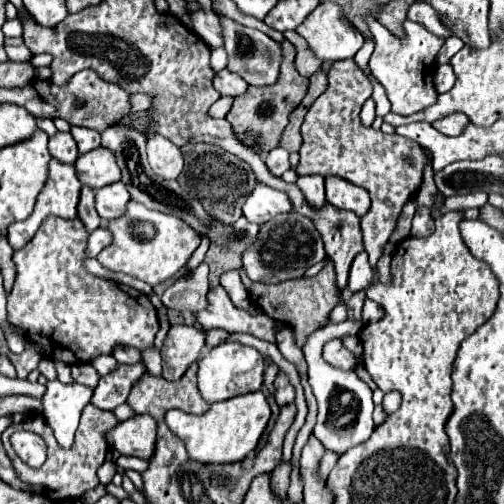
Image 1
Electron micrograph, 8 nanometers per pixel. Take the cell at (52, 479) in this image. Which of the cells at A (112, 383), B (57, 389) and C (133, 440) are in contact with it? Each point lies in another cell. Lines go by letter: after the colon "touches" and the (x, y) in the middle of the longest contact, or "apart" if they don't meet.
A: touches (100, 407)
B: touches (54, 433)
C: touches (108, 432)

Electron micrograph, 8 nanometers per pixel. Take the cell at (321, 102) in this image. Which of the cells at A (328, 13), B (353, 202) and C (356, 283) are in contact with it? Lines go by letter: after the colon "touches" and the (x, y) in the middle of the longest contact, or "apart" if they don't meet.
A: touches (344, 59)
B: touches (355, 185)
C: touches (370, 266)

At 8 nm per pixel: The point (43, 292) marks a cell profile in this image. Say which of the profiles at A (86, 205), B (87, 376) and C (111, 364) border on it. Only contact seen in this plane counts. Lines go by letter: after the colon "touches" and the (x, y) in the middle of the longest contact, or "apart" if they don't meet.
A: touches (83, 224)
B: touches (81, 364)
C: touches (100, 355)

